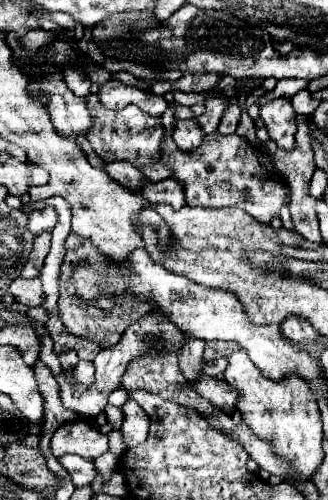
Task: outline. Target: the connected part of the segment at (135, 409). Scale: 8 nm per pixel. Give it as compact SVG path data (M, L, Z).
M129 398L121 406L121 412L123 412L121 434L123 434L125 444L129 448L139 446L141 442L145 442L145 438L149 434L149 418L147 418L147 414L143 412L143 408L137 402L133 402L133 398Z

